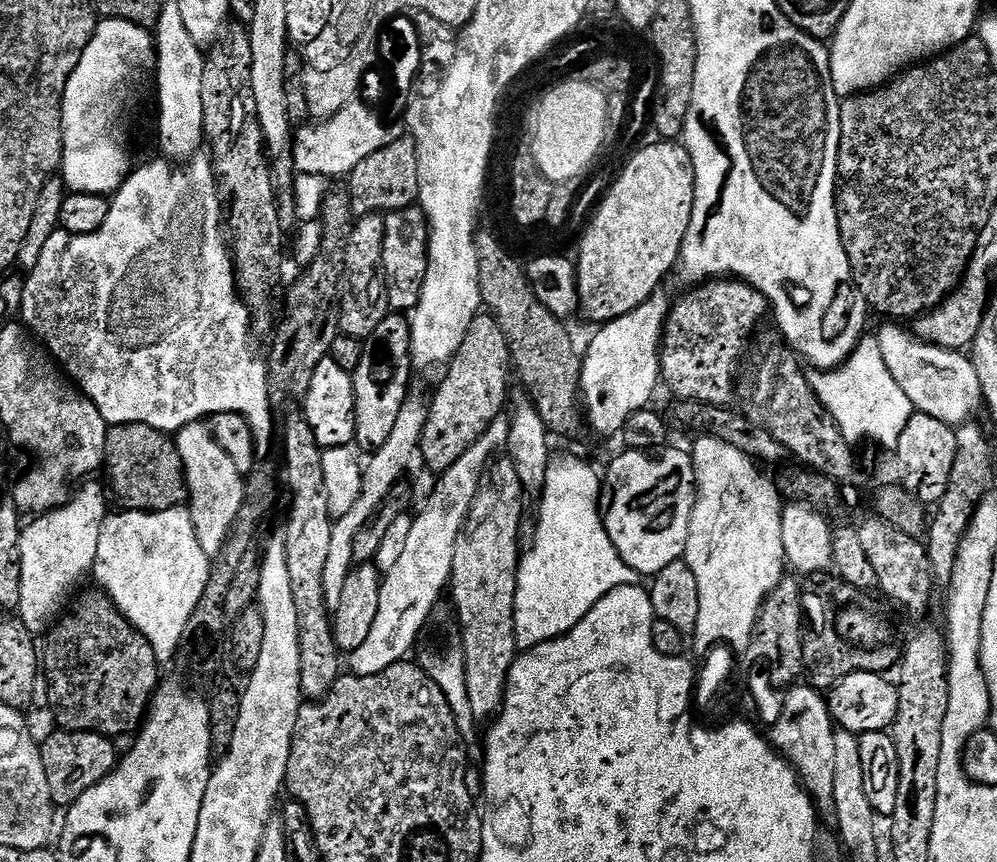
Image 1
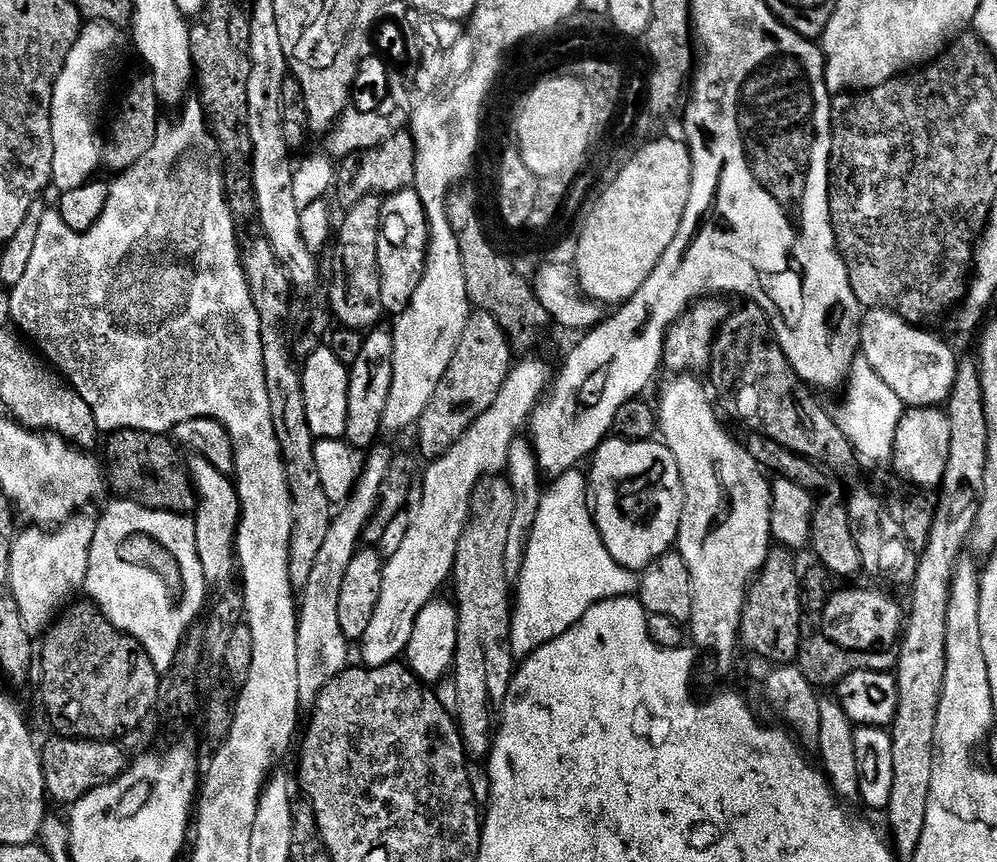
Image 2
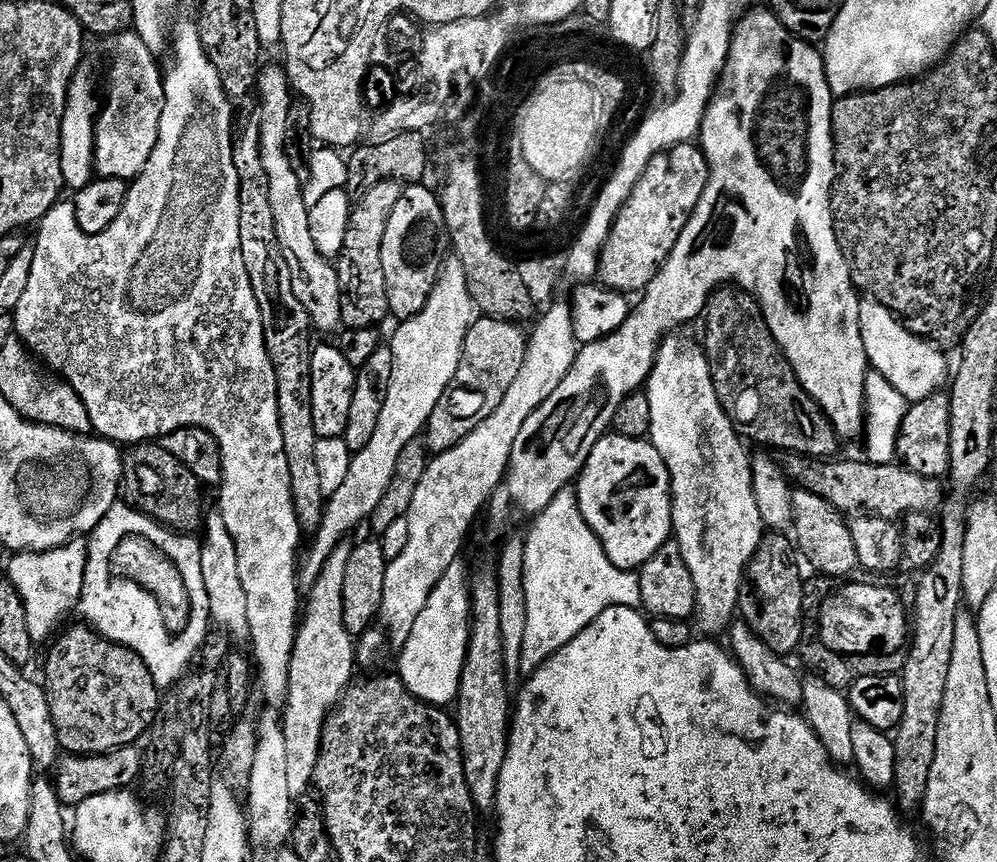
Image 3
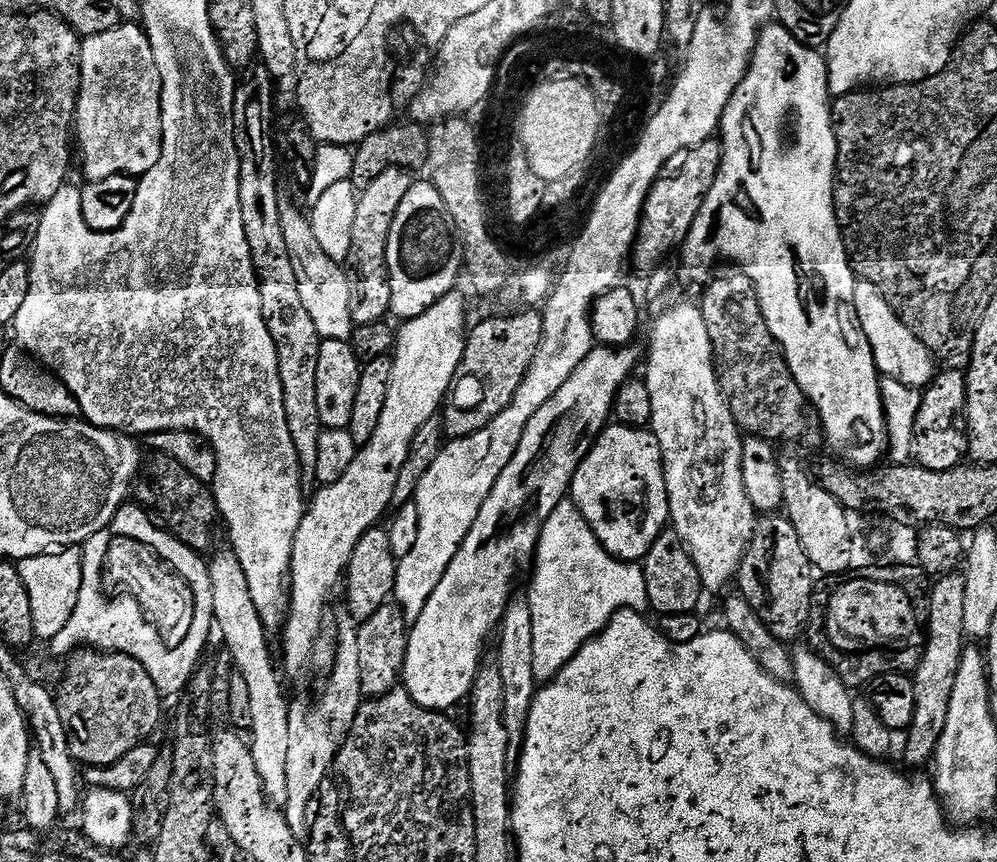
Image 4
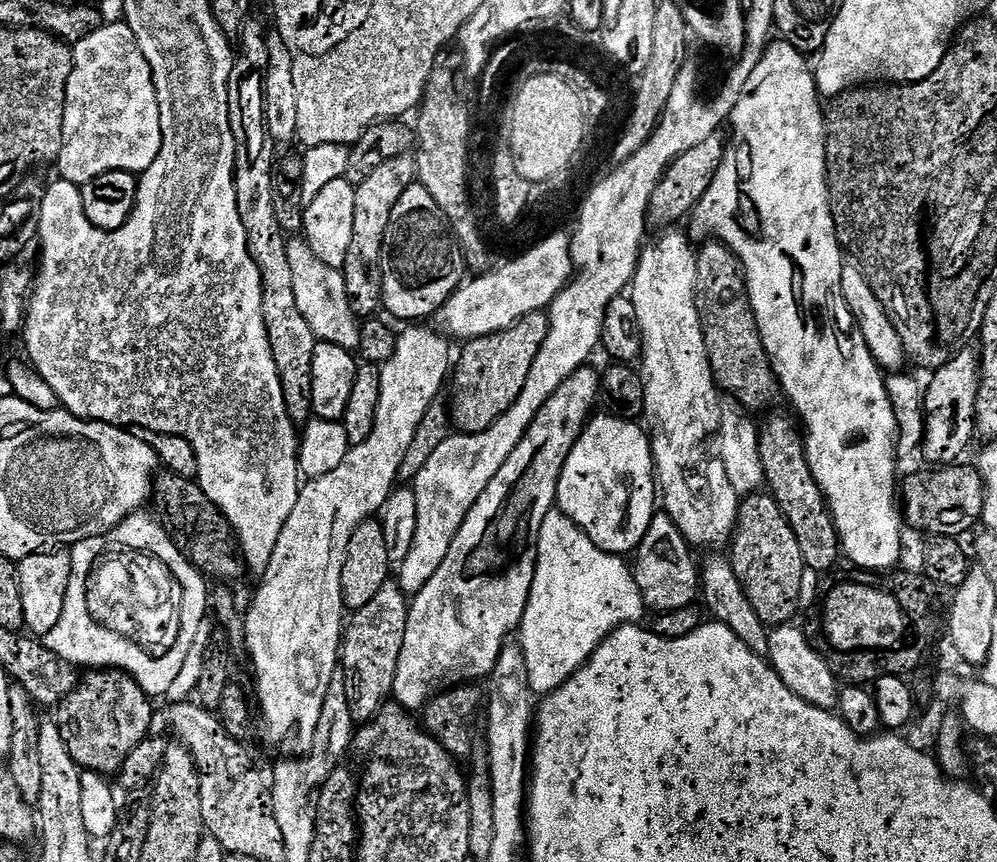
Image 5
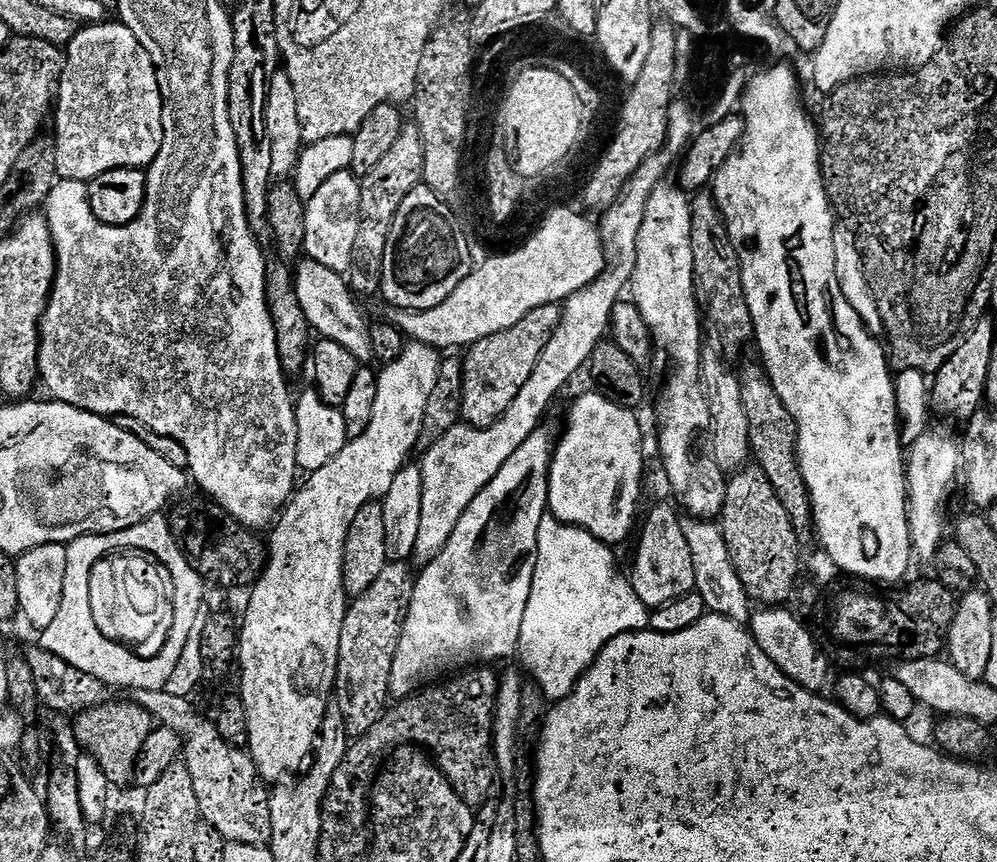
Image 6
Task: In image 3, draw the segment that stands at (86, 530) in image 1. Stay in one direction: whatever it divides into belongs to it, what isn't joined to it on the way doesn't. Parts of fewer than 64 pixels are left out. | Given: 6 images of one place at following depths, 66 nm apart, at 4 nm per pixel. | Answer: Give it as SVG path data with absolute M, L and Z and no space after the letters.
M77 538L60 548L50 548L45 552L21 552L11 559L6 576L17 588L25 604L30 638L34 642L51 641L61 627L60 619L80 603L80 591L84 588L84 567L88 565L87 543Z

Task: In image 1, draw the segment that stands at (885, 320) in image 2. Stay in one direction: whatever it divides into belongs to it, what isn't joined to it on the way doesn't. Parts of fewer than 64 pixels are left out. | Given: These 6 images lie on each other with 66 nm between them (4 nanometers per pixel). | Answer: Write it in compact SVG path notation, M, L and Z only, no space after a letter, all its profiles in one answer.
M884 328L878 332L882 358L894 374L894 382L906 390L913 409L925 412L942 422L959 426L981 403L980 383L971 359L960 352L949 352L947 348L933 348L925 341L903 332L900 328Z

